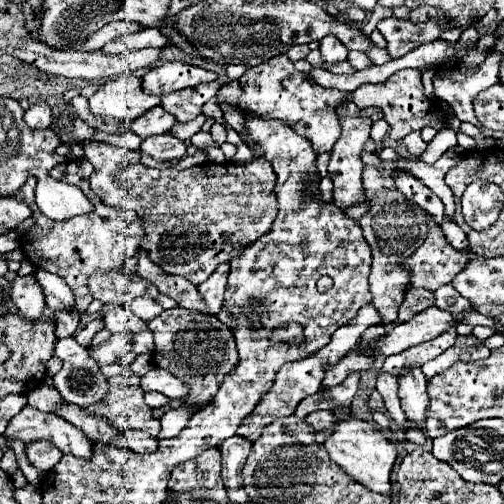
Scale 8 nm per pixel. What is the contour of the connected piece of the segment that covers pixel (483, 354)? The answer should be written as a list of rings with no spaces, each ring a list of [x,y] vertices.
[[[458,336],[454,346],[448,348],[446,352],[442,352],[432,362],[424,364],[422,372],[426,378],[432,378],[434,374],[444,372],[446,368],[450,368],[458,360],[472,362],[472,360],[480,360],[480,358],[488,358],[488,356],[490,356],[490,350],[484,346],[482,340],[478,340],[476,336]]]

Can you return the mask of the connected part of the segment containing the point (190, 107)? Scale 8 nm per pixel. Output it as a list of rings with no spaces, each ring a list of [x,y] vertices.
[[[214,80],[208,84],[198,84],[196,88],[184,88],[174,94],[164,94],[160,96],[160,104],[168,110],[168,114],[174,114],[178,122],[188,122],[202,112],[202,104],[208,98],[216,96],[218,90],[220,84],[218,80]]]

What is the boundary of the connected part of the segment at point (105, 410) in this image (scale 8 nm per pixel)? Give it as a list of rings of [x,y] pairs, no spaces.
[[[124,372],[118,378],[110,378],[110,392],[106,398],[86,410],[108,418],[116,430],[138,428],[150,436],[158,436],[160,420],[152,418],[152,408],[144,402],[144,390],[138,382],[140,376],[134,372]]]

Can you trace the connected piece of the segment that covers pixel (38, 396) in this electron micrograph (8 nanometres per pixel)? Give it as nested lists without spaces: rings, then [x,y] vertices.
[[[48,386],[36,388],[28,394],[28,404],[42,410],[42,412],[52,412],[58,406],[58,402],[62,402],[60,392],[54,390],[54,388],[48,388]]]

